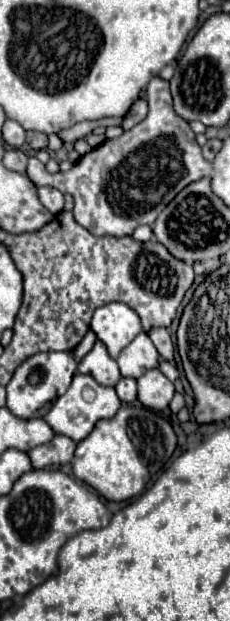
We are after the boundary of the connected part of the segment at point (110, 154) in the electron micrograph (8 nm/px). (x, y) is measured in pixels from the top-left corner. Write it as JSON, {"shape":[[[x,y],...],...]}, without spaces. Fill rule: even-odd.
{"shape":[[[156,77],[148,83],[146,93],[148,93],[148,105],[150,105],[148,117],[142,123],[138,123],[134,129],[124,131],[124,135],[120,135],[116,139],[108,139],[100,147],[96,147],[94,151],[80,157],[80,161],[70,171],[66,171],[66,173],[58,171],[52,175],[46,171],[44,163],[40,163],[36,157],[30,157],[30,161],[28,161],[26,173],[34,181],[34,185],[54,187],[54,189],[58,189],[62,193],[70,193],[74,197],[74,219],[82,227],[86,227],[92,235],[126,237],[140,225],[152,225],[156,221],[158,213],[186,185],[190,185],[202,177],[210,177],[210,173],[212,173],[212,163],[208,163],[202,157],[200,145],[196,143],[196,137],[194,137],[192,129],[188,127],[188,121],[180,119],[172,107],[168,83],[162,81],[160,77]]]}

